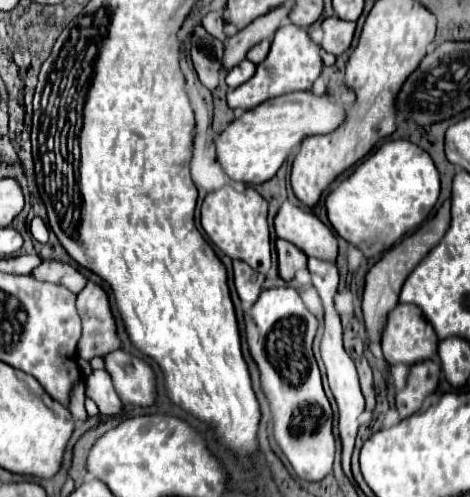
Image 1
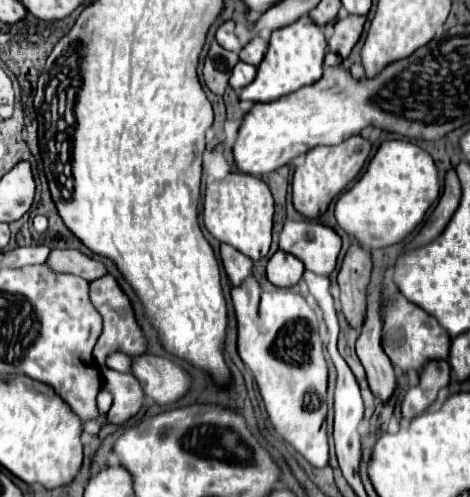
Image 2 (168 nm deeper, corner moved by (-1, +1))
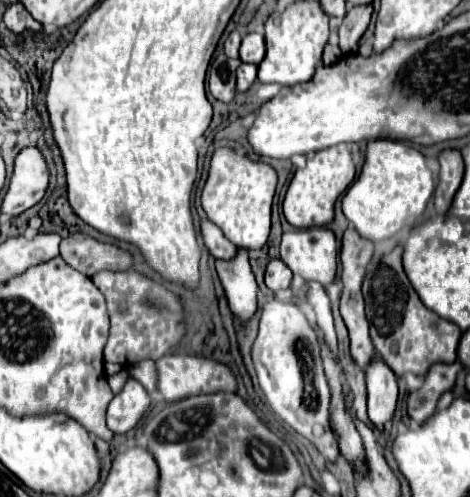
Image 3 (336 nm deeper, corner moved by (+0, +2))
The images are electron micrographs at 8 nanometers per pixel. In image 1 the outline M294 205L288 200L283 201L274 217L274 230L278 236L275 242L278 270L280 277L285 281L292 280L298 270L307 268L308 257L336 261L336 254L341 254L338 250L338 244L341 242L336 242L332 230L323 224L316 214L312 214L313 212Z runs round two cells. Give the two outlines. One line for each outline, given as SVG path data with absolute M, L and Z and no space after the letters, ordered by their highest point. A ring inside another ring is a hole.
M286 200L278 209L274 217L276 236L300 248L307 257L336 261L341 242L336 242L332 230L316 214L294 205Z
M278 238L275 243L280 277L285 281L292 280L298 270L307 268L308 257L300 248L283 238Z

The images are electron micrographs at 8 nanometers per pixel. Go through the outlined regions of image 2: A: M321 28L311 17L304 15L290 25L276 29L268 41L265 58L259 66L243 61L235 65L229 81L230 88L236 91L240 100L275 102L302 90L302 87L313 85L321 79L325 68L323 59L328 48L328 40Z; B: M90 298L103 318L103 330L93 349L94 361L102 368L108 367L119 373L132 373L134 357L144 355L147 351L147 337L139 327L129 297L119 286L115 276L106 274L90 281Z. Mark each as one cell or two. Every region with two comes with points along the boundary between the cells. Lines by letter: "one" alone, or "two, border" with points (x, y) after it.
A: two, border (258, 66), (254, 78), (237, 93)
B: two, border (133, 358), (123, 352), (115, 351), (106, 360), (106, 366)

